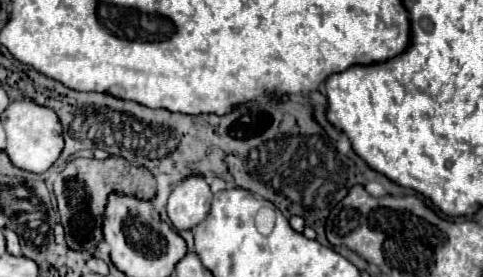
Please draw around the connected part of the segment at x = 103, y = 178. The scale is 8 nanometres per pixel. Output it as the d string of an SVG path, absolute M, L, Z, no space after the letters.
M75 158L55 178L53 192L57 198L61 224L65 228L67 246L77 252L93 252L103 240L103 218L109 194L117 192L139 200L153 200L157 194L157 182L149 170L137 168L121 158L109 158L103 162L95 158Z

